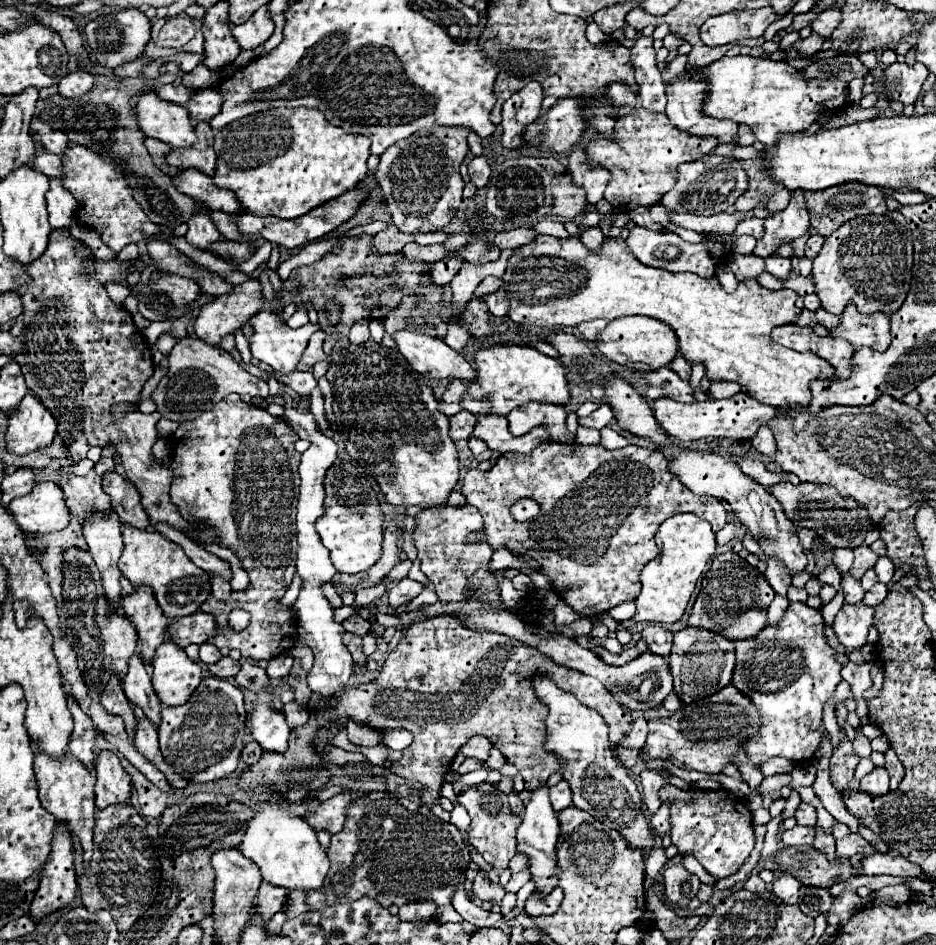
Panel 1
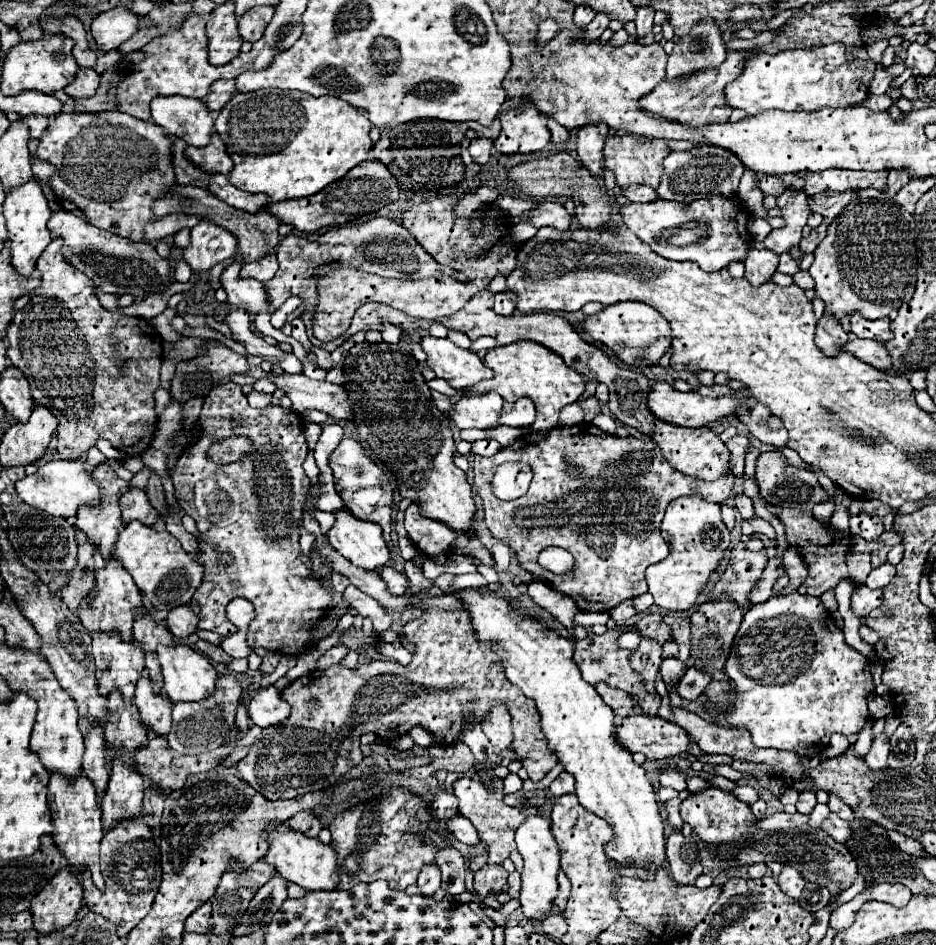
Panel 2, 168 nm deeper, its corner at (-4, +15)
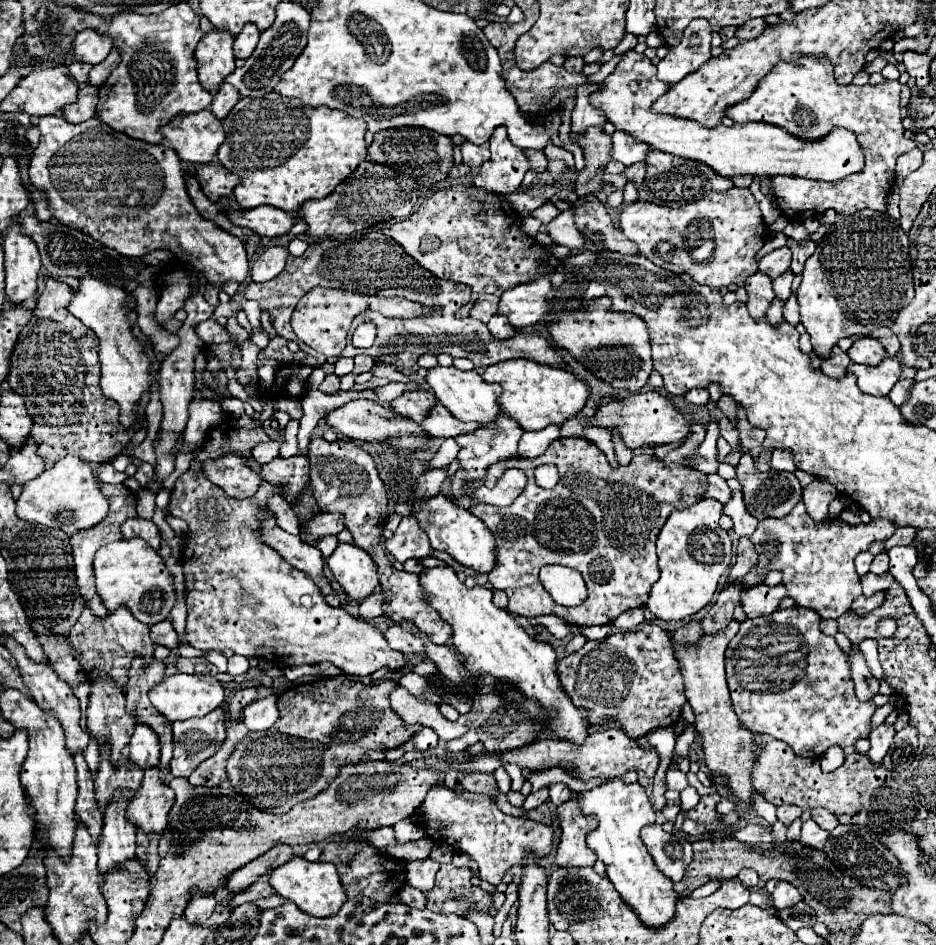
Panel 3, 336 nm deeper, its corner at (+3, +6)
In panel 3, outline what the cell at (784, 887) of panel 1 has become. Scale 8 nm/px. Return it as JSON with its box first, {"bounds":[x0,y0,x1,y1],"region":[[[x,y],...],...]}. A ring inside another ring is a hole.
{"bounds":[772,882,802,910],"region":[[[778,882],[776,884],[776,888],[774,888],[774,892],[772,892],[772,904],[778,908],[778,910],[782,910],[782,908],[790,908],[790,906],[794,906],[794,904],[798,904],[802,898],[800,898],[800,892],[792,886],[792,884],[788,884],[788,882]]]}

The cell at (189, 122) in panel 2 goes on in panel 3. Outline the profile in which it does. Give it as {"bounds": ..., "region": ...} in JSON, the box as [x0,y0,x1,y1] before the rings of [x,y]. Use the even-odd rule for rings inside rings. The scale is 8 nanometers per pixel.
{"bounds":[160,110,224,162],"region":[[[200,110],[196,114],[180,114],[174,116],[166,126],[160,126],[160,132],[170,148],[176,150],[180,160],[184,162],[212,162],[216,160],[216,150],[224,142],[224,130],[222,122],[210,112],[210,110]]]}

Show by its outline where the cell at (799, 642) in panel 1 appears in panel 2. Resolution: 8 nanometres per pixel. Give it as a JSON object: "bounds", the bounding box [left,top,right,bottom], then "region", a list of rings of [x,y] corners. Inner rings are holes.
{"bounds":[725,591,875,757],"region":[[[793,591],[791,595],[771,597],[761,605],[753,605],[735,635],[725,673],[737,691],[737,699],[727,713],[727,723],[731,727],[747,727],[757,747],[775,747],[801,757],[813,757],[825,751],[833,733],[859,733],[869,719],[867,697],[875,691],[869,661],[849,649],[843,631],[835,627],[819,597]]]}

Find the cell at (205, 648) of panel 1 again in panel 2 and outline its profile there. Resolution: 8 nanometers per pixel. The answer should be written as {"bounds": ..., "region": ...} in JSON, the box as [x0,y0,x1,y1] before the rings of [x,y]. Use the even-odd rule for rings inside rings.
{"bounds":[221,631,251,659],"region":[[[237,631],[237,633],[231,635],[231,637],[225,637],[223,643],[221,643],[221,649],[223,649],[227,655],[231,655],[233,659],[247,659],[247,657],[251,655],[251,647],[247,645],[243,631]]]}

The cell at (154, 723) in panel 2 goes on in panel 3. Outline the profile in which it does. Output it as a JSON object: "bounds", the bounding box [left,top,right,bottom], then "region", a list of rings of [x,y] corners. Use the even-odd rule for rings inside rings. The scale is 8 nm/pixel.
{"bounds":[128,724,160,768],"region":[[[136,724],[128,744],[128,758],[132,758],[140,768],[156,766],[160,762],[160,742],[148,724]]]}

